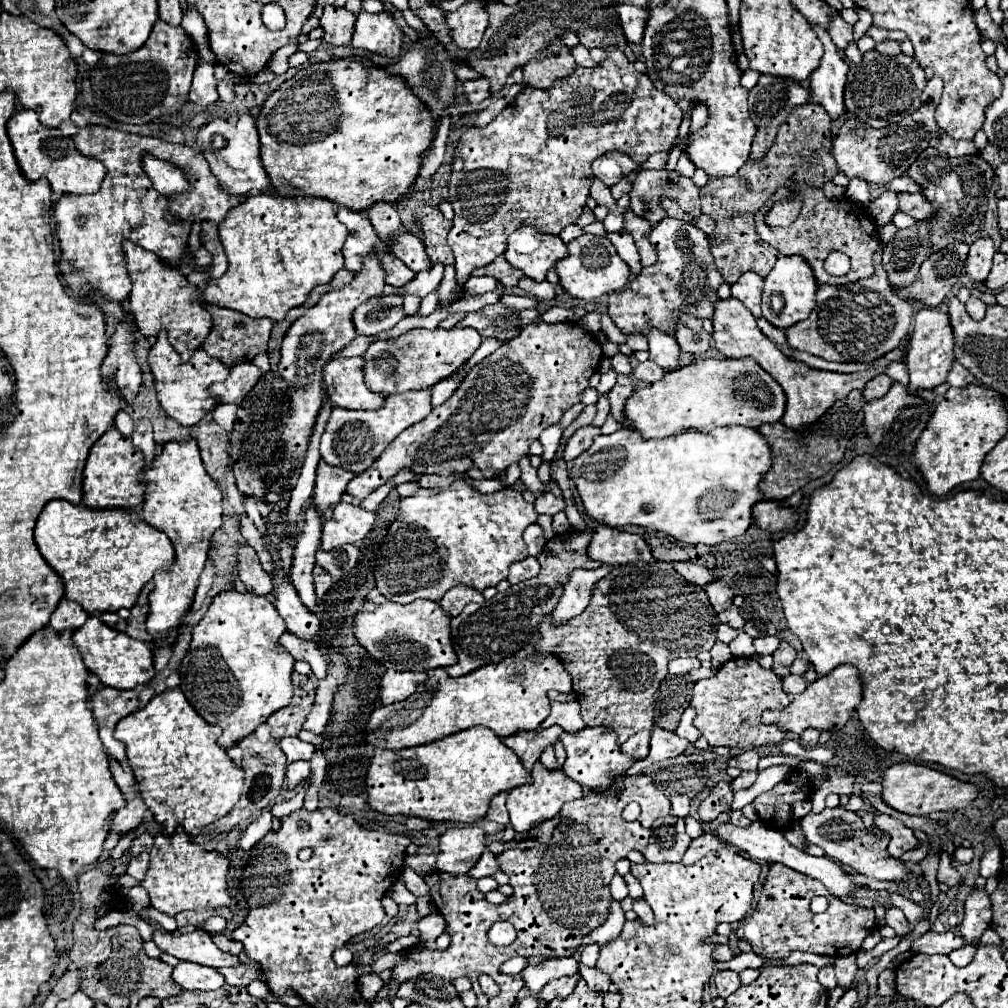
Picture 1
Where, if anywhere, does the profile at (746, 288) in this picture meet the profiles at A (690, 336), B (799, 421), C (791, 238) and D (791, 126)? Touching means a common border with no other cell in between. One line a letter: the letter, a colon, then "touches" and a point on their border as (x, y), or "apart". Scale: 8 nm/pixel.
A: apart
B: touches (745, 307)
C: apart
D: touches (748, 271)

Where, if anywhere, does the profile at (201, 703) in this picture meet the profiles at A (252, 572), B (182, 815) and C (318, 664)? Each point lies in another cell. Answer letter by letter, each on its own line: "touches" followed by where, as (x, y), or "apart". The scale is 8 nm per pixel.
A: touches (256, 594)
B: touches (204, 720)
C: touches (282, 648)

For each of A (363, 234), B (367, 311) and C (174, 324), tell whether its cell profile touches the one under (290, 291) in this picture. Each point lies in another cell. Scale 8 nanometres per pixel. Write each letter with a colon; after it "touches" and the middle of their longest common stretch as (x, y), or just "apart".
A: touches (346, 235)
B: apart
C: touches (200, 296)

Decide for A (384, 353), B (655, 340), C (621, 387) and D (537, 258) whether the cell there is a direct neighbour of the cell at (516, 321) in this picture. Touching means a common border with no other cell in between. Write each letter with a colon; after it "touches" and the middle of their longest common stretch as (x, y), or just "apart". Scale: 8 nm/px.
A: touches (471, 328)
B: apart
C: apart
D: apart

